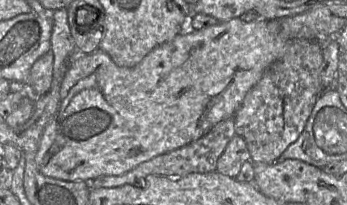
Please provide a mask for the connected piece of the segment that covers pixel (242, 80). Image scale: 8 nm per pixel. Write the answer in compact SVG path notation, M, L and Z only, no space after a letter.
M233 18L226 22L206 27L200 30L188 27L182 30L171 41L168 41L148 53L140 63L134 67L117 66L111 57L102 50L90 54L80 54L76 50L61 84L58 109L50 122L46 125L41 135L39 148L36 154L37 167L43 175L64 181L91 182L98 177L124 174L139 164L146 162L158 155L186 146L205 136L219 122L232 118L247 93L261 79L264 72L278 59L282 58L289 49L293 40L284 40L280 37L279 19L267 19L245 22L241 18Z

